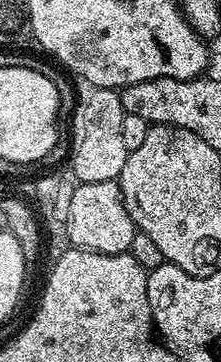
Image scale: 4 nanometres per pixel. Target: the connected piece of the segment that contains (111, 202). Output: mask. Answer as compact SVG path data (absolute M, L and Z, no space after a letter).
M119 181L82 182L74 188L69 218L66 220L67 245L77 250L103 254L127 254L137 232L130 212L126 212Z

